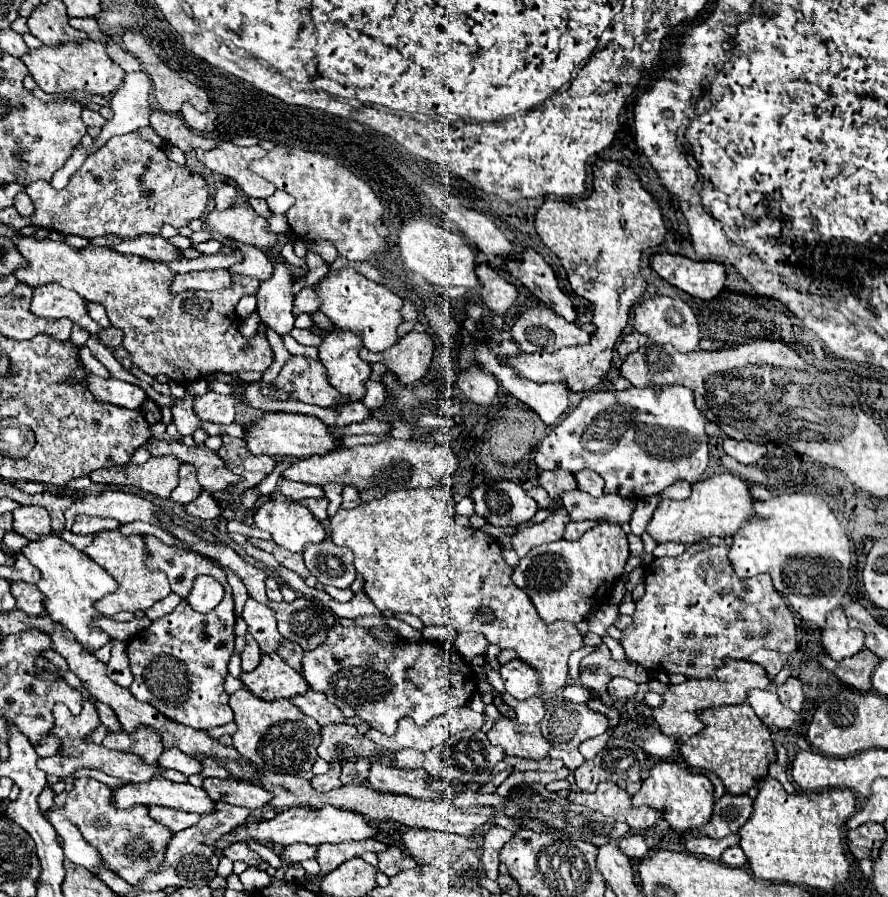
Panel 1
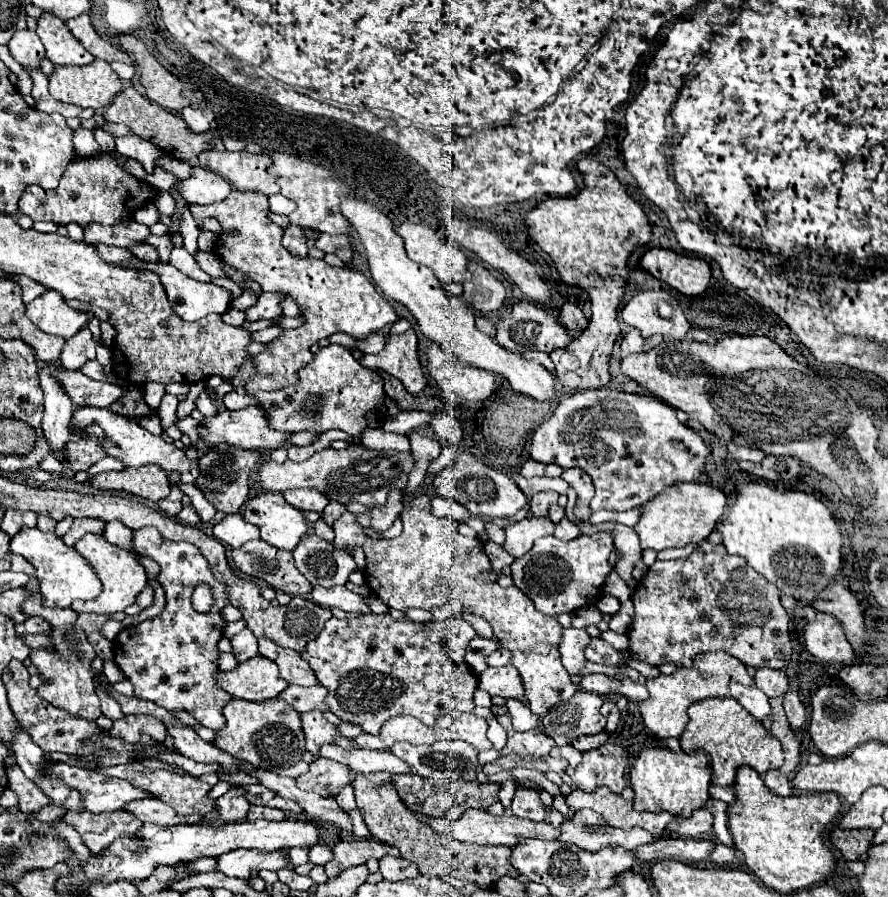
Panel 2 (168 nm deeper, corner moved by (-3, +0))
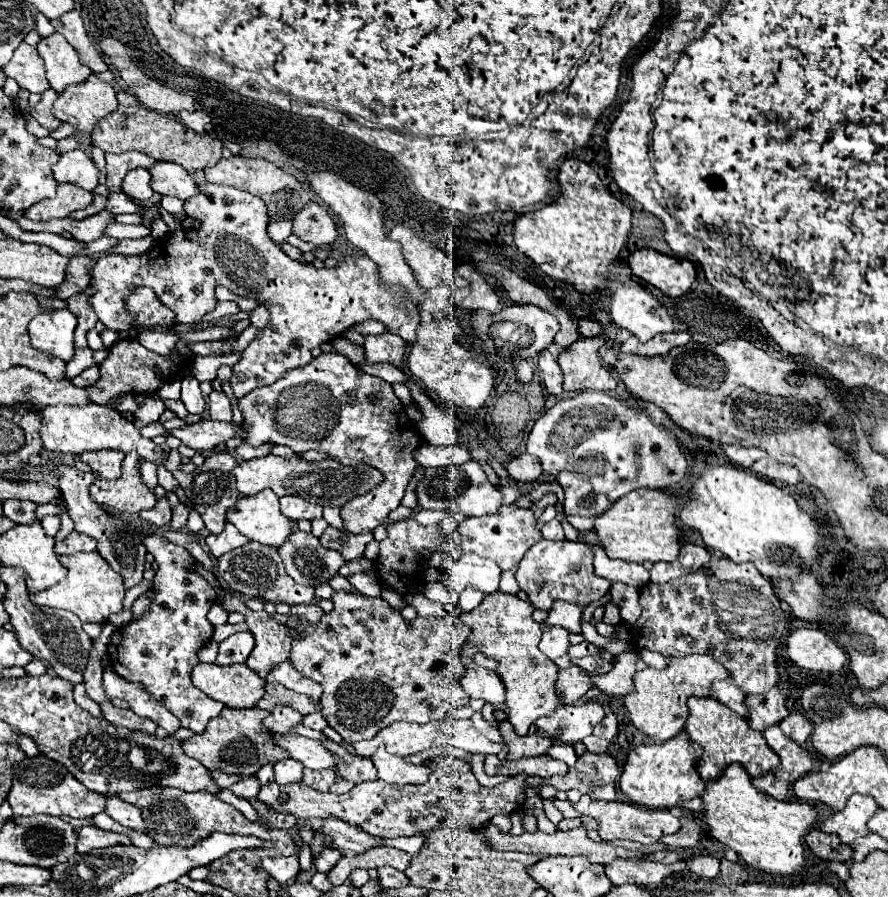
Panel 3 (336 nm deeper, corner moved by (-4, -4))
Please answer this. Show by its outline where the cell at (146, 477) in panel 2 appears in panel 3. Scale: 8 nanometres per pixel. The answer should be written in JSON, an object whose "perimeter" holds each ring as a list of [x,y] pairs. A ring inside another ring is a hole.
{"perimeter":[[[135,451],[127,453],[123,459],[123,473],[119,479],[101,479],[89,487],[89,495],[95,503],[113,507],[121,513],[141,513],[143,509],[151,509],[157,503],[153,489],[149,489],[141,481],[141,473],[137,467],[139,455]]]}

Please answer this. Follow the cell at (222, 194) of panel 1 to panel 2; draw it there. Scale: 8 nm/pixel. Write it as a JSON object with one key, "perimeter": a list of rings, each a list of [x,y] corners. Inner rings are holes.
{"perimeter":[[[192,167],[192,175],[188,179],[176,181],[174,189],[178,195],[182,195],[186,203],[198,203],[198,205],[218,203],[226,199],[226,195],[230,193],[228,181],[202,167]]]}

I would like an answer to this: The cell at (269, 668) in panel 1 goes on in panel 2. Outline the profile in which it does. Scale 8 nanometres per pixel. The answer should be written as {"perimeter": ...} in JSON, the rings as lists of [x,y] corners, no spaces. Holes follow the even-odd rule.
{"perimeter":[[[252,657],[238,663],[236,669],[228,673],[220,671],[214,677],[218,677],[218,687],[228,691],[234,699],[244,701],[274,699],[288,687],[288,683],[278,675],[278,667],[266,657]]]}

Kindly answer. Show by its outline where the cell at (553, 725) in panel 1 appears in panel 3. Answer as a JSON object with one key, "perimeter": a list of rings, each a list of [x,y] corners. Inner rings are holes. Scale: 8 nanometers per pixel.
{"perimeter":[[[585,701],[579,705],[563,705],[555,715],[539,717],[537,729],[555,743],[577,743],[593,733],[593,727],[603,721],[605,711],[599,701]]]}

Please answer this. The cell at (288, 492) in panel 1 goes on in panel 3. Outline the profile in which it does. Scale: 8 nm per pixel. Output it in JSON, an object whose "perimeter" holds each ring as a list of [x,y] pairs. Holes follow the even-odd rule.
{"perimeter":[[[287,495],[281,497],[281,511],[283,515],[287,515],[293,521],[301,521],[301,519],[319,519],[323,515],[323,507],[321,505],[311,505],[309,501],[305,501],[299,495]]]}

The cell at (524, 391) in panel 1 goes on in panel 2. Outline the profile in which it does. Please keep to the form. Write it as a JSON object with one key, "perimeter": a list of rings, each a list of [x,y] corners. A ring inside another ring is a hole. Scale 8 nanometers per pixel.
{"perimeter":[[[342,197],[340,211],[352,223],[356,233],[360,235],[360,241],[366,249],[366,257],[368,257],[368,265],[370,265],[374,283],[384,291],[384,295],[388,299],[402,303],[414,315],[420,331],[430,341],[440,343],[448,351],[454,351],[464,363],[504,375],[516,393],[524,393],[538,401],[548,401],[548,403],[556,397],[554,375],[550,371],[546,371],[538,361],[524,359],[520,353],[506,351],[492,337],[478,331],[476,323],[474,323],[476,321],[474,313],[460,299],[452,297],[452,301],[450,301],[448,293],[442,289],[436,275],[428,267],[422,267],[408,259],[408,255],[404,251],[404,243],[396,235],[392,221],[376,205],[364,201],[364,199]]]}

